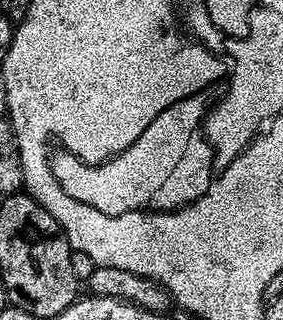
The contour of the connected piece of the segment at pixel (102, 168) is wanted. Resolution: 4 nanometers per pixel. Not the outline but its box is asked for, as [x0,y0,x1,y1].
[49,89,215,214]

